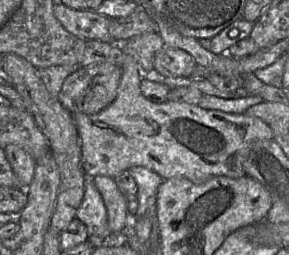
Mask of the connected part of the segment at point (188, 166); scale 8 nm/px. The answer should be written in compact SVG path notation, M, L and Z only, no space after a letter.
M126 54L121 66L122 74L116 98L95 114L76 112L73 120L77 127L82 169L88 178L102 175L115 177L134 166L146 167L163 179L187 178L194 183L204 183L216 176L239 178L246 175L244 162L254 142L273 139L273 131L262 119L244 113L226 113L206 110L197 104L169 101L154 102L143 96L140 89L142 71L137 60Z

